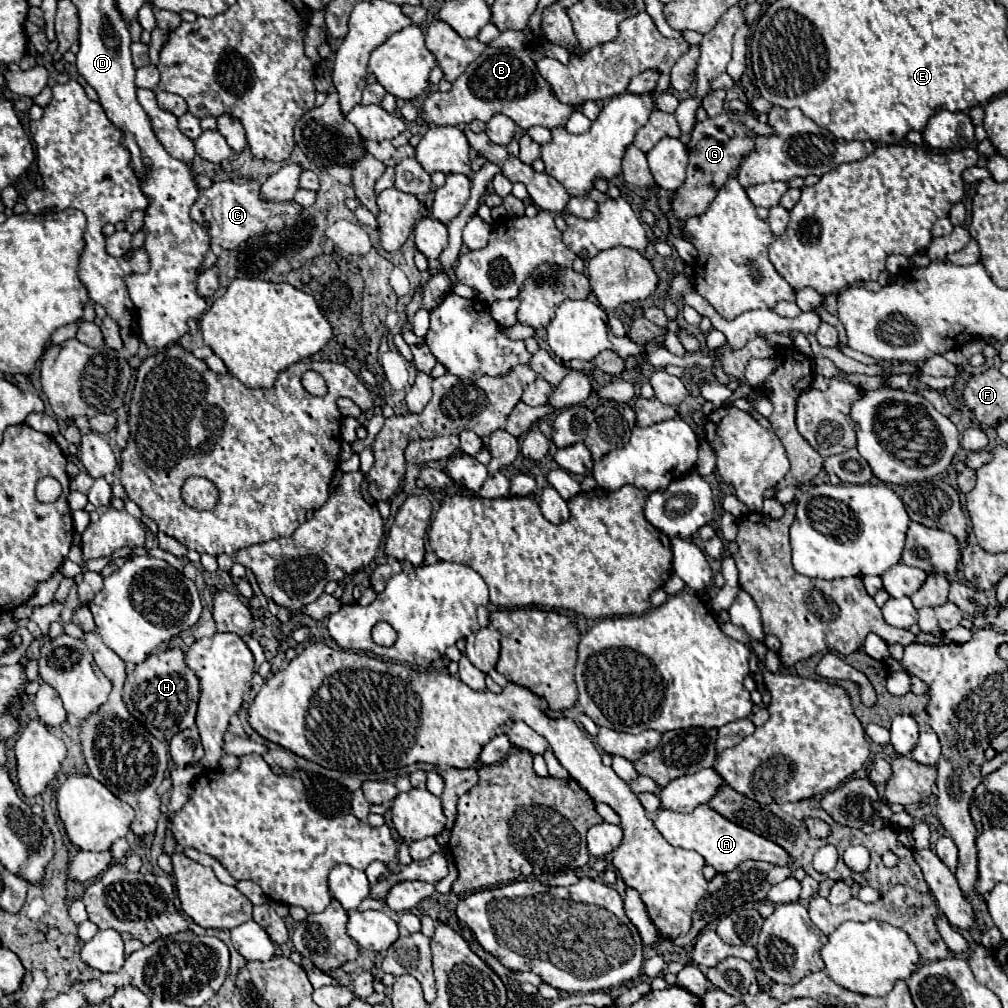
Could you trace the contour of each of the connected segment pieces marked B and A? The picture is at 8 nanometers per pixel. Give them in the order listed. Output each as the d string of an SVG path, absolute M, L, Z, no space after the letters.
M510 48L484 50L454 82L450 92L432 92L422 104L424 120L434 122L436 126L460 126L470 124L472 120L488 122L494 114L502 112L522 130L532 126L544 126L548 130L554 126L566 126L568 116L576 110L578 106L556 100L556 94L548 88L548 82L540 76L540 72L536 72L536 64L526 50Z
M702 804L694 812L688 812L688 814L662 808L654 816L654 826L672 846L696 850L706 860L706 864L712 866L716 872L732 872L744 860L764 860L764 862L778 864L778 866L790 866L790 862L792 862L792 858L788 856L786 850L782 850L780 846L772 844L770 840L766 840L738 824L732 824L728 818L720 816L708 804Z

